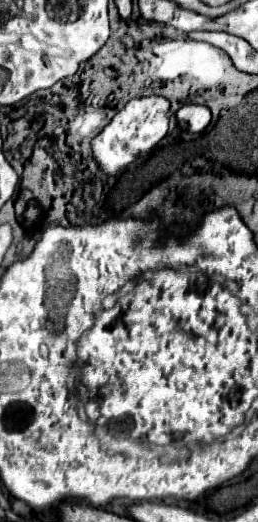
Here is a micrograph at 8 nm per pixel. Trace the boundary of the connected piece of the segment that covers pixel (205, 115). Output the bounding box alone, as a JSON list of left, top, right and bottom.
[177,105,211,133]

